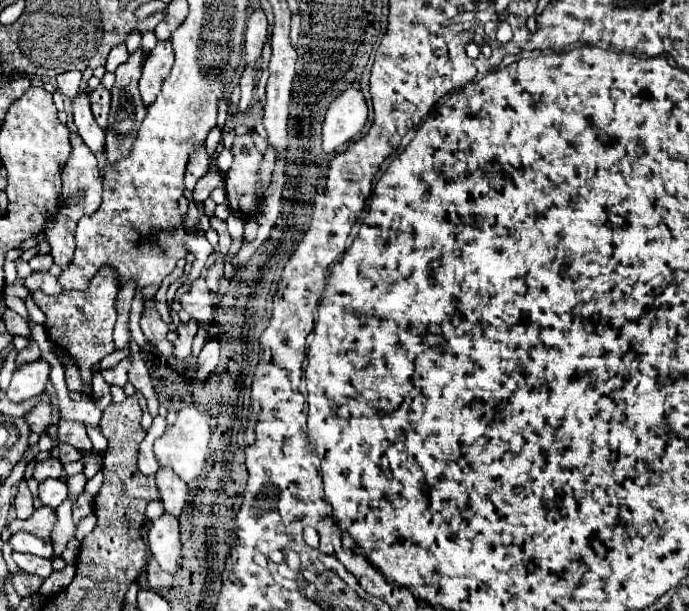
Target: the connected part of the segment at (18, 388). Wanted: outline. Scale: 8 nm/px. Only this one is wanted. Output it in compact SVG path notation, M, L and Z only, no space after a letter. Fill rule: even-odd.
M36 360L30 364L24 364L20 370L14 372L10 388L8 388L8 398L18 404L22 400L28 400L32 396L38 396L48 382L50 366L46 360Z

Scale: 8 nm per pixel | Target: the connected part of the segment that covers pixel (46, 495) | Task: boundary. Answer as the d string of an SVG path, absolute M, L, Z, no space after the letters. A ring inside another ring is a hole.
M48 478L40 484L40 500L44 506L50 506L50 508L58 508L66 496L68 496L68 486L62 482L62 480L54 480L54 478Z

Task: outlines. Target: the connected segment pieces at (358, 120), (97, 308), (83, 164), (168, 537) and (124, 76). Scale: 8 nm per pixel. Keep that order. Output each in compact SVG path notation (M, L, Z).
M360 90L342 92L328 108L324 118L322 148L324 152L336 152L346 142L354 140L368 120L368 106Z
M102 268L90 282L86 292L64 290L58 298L44 296L42 292L34 292L34 302L46 314L46 332L48 338L70 354L80 368L80 376L84 384L92 384L92 366L98 364L106 354L116 350L114 346L114 324L116 324L116 294L118 294L118 278L112 268Z
M72 132L70 134L72 138L72 154L64 166L64 172L62 172L62 198L60 198L60 212L56 214L54 222L46 226L46 240L52 248L52 258L54 258L54 264L60 266L62 270L70 264L72 260L72 254L74 254L74 248L76 248L76 240L74 240L74 232L76 232L76 224L82 216L92 216L98 208L100 208L100 202L102 202L102 178L100 178L100 170L98 170L98 162L96 162L96 156L90 152L90 148L86 148L86 144L82 144L82 138Z
M162 514L160 518L150 522L148 528L148 548L156 562L160 564L162 570L176 574L178 570L178 560L180 560L180 528L178 528L178 518Z
M138 48L136 52L130 54L130 58L120 64L116 68L116 82L112 86L112 110L110 110L110 118L108 118L108 130L106 130L106 156L108 156L108 164L116 162L118 158L126 156L134 144L138 126L144 120L146 114L146 106L142 104L142 96L138 92L138 80L142 76L142 62L146 60L146 50Z

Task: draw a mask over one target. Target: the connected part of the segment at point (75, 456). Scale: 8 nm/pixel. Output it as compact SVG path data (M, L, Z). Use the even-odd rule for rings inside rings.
M60 444L60 446L58 446L58 460L60 460L62 464L76 462L76 460L80 460L80 458L82 458L82 454L80 454L74 446L70 446L70 444Z

